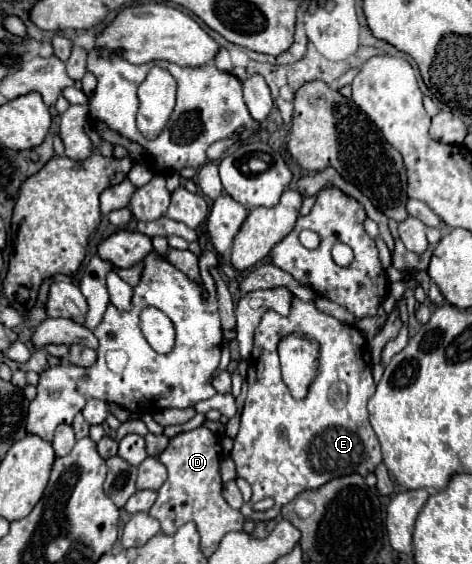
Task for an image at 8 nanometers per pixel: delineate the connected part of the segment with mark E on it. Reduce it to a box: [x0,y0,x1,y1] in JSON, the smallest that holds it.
[231,297,383,523]

